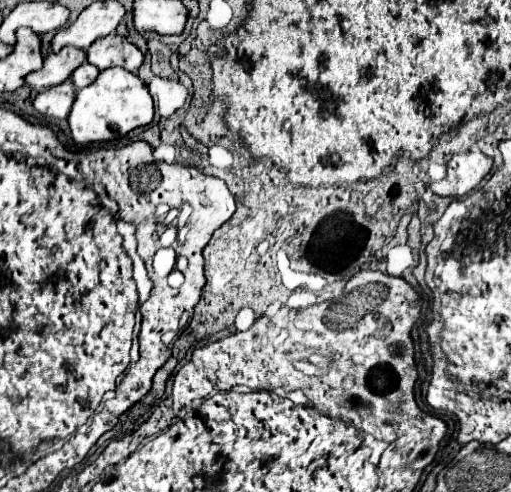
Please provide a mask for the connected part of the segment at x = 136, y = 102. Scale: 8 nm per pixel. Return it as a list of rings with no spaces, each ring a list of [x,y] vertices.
[[[110,67],[100,71],[94,83],[80,89],[76,93],[74,105],[68,115],[68,125],[72,131],[74,143],[86,145],[86,143],[98,143],[98,141],[110,141],[120,139],[132,129],[140,125],[148,125],[154,117],[152,109],[152,97],[146,89],[146,85],[130,71]]]

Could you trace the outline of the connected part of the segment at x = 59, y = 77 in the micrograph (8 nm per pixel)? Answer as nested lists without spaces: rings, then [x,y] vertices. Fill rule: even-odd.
[[[64,47],[62,51],[48,55],[44,59],[44,67],[40,71],[26,75],[26,85],[36,91],[44,91],[48,87],[60,85],[84,61],[86,61],[86,51],[76,49],[76,47]]]

